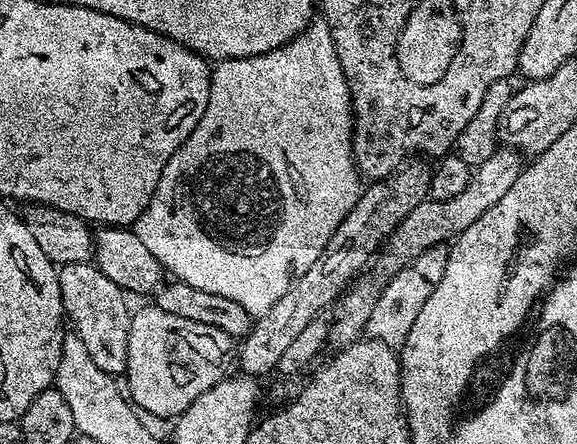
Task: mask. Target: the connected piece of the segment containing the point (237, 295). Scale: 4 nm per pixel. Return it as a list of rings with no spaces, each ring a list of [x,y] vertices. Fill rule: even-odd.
[[[312,17],[303,33],[289,40],[281,48],[273,48],[261,56],[248,58],[224,58],[214,63],[211,71],[211,87],[207,97],[207,107],[197,120],[197,128],[189,132],[185,144],[169,156],[165,168],[161,172],[161,180],[157,180],[157,188],[133,229],[137,240],[157,256],[164,271],[172,279],[189,284],[193,288],[201,288],[201,292],[214,292],[216,296],[225,296],[225,300],[233,300],[245,312],[258,316],[269,312],[270,306],[277,304],[281,296],[285,296],[285,288],[289,276],[298,275],[321,252],[325,252],[325,244],[329,244],[329,236],[349,216],[353,204],[357,204],[361,193],[361,175],[355,169],[355,157],[351,155],[351,128],[353,115],[351,112],[351,89],[347,86],[344,73],[341,72],[341,60],[337,60],[337,48],[333,48],[333,36],[329,32],[329,24],[322,17]]]

